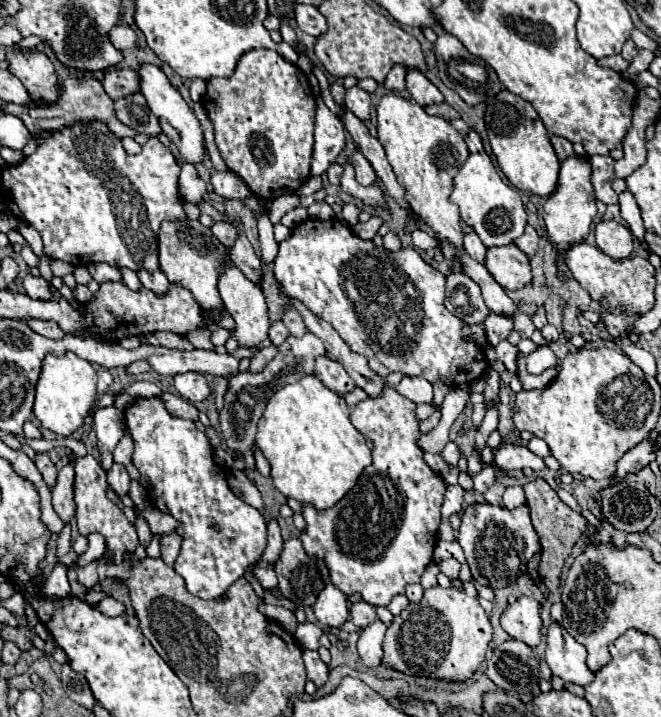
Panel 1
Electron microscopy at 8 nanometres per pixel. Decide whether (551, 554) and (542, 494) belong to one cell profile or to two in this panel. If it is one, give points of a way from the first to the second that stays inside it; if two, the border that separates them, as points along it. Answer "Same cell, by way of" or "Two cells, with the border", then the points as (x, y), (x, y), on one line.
Same cell, by way of (550, 502)

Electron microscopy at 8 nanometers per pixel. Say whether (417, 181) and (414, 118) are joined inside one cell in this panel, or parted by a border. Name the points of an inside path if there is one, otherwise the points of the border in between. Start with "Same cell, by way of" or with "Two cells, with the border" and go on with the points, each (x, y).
Same cell, by way of (415, 178), (410, 145)

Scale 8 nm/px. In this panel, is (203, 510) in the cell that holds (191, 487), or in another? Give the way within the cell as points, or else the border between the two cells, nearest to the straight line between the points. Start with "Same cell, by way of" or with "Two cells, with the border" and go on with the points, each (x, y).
Same cell, by way of (201, 499)

